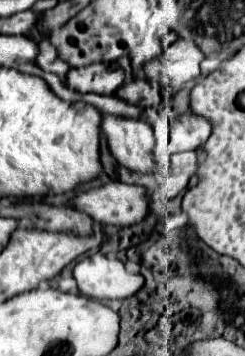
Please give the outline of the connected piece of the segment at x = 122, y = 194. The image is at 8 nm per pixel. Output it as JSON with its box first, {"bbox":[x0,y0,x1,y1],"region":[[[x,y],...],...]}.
{"bbox":[71,181,147,225],"region":[[[109,181],[71,199],[71,205],[87,213],[95,223],[133,225],[147,215],[147,191],[137,185]]]}

